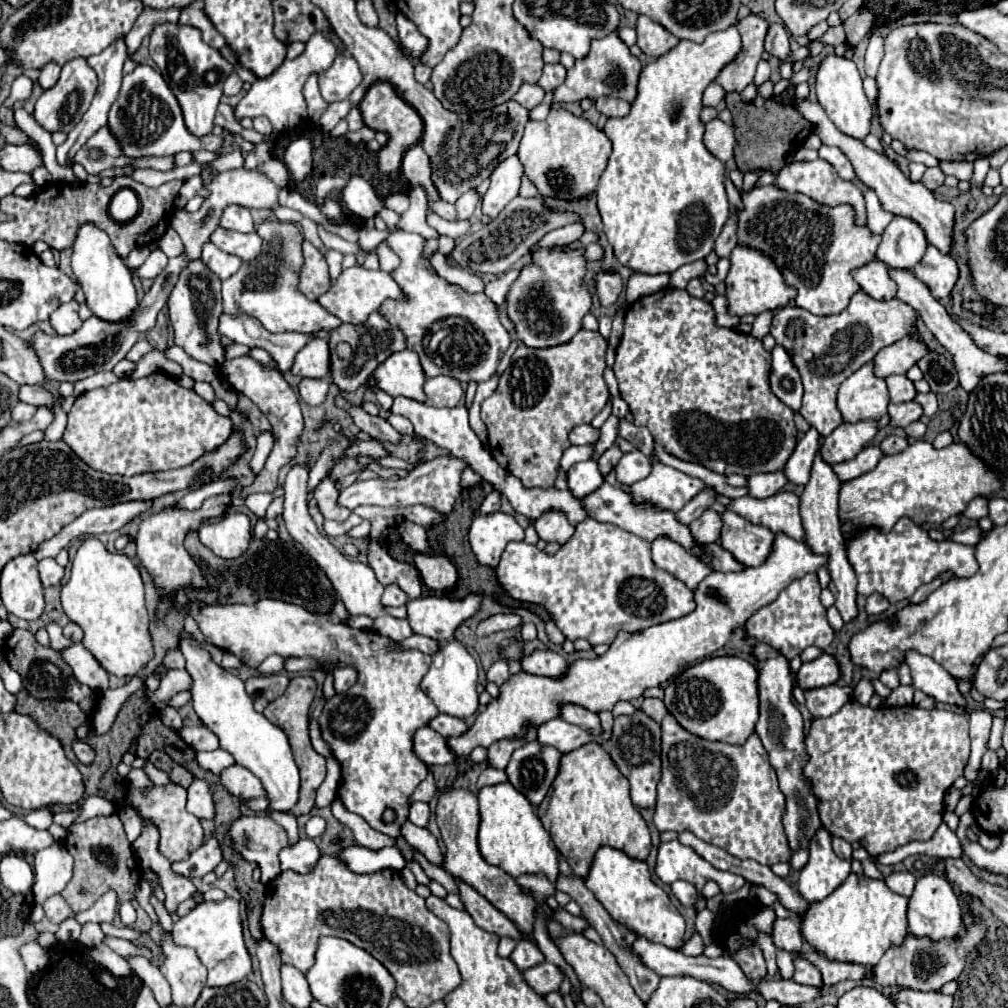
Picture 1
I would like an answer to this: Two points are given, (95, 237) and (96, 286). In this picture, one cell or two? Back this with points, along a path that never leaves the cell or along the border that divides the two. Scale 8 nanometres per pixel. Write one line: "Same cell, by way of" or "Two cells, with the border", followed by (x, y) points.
Same cell, by way of (100, 262)

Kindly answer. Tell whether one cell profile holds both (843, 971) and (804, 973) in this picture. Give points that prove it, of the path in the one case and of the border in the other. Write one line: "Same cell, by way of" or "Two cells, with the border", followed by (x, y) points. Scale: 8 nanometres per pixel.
Two cells, with the border (799, 953), (799, 956), (802, 959), (808, 960), (811, 964), (813, 964), (814, 967), (818, 968), (818, 971), (821, 971), (823, 983)

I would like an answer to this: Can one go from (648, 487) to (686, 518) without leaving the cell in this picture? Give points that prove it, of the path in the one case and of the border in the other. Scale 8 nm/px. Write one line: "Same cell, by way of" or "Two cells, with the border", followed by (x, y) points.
Two cells, with the border (676, 513), (683, 510), (683, 508), (685, 508), (685, 506), (699, 492), (701, 492), (701, 490), (705, 488), (706, 485)

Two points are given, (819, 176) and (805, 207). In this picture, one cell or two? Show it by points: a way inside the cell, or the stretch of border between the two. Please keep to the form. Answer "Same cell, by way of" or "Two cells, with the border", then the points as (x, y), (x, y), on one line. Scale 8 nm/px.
Two cells, with the border (776, 183), (779, 188), (785, 189), (787, 192), (806, 194), (809, 198), (819, 202), (819, 204), (826, 204), (827, 206), (850, 204)

